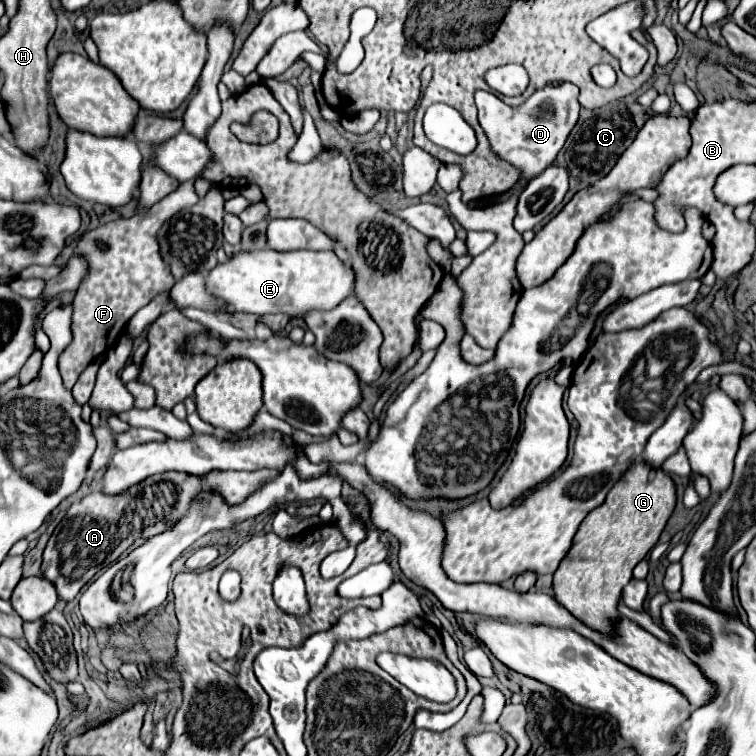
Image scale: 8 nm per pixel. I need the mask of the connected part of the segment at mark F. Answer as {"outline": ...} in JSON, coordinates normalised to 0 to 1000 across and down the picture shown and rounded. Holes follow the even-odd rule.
{"outline":[[[257,238],[251,241],[241,241],[230,254],[225,254],[217,265],[212,265],[209,270],[204,270],[198,278],[193,280],[183,280],[177,283],[175,288],[156,288],[151,294],[143,294],[143,296],[135,296],[124,304],[116,304],[108,310],[108,315],[103,317],[101,328],[98,328],[98,336],[95,339],[106,339],[116,347],[116,360],[114,360],[114,368],[108,368],[108,378],[103,378],[103,386],[98,392],[98,399],[95,399],[95,452],[87,458],[87,463],[82,466],[82,471],[77,474],[77,487],[79,487],[79,495],[82,495],[82,503],[85,503],[85,511],[93,516],[103,497],[108,495],[108,489],[124,476],[130,474],[132,468],[140,468],[153,452],[156,447],[161,444],[169,423],[188,407],[193,405],[206,389],[217,386],[217,384],[225,384],[230,378],[230,365],[225,360],[225,349],[220,349],[212,339],[212,328],[209,328],[209,302],[214,302],[214,296],[235,283],[241,275],[251,275],[254,270],[262,267],[262,257],[257,254]],[[127,317],[138,317],[143,323],[143,331],[140,333],[132,333],[127,328]]]}

